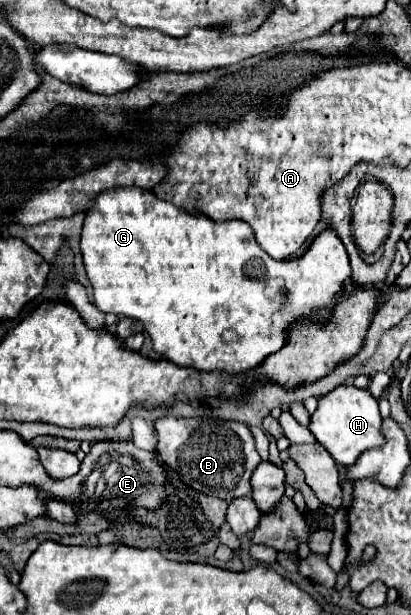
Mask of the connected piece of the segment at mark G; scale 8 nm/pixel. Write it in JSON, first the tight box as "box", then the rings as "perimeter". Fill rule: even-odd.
{"box":[81,187,351,375],"perimeter":[[[113,187],[109,191],[101,191],[99,195],[95,195],[91,199],[91,209],[85,213],[85,223],[83,223],[81,255],[83,255],[87,279],[91,281],[91,287],[93,287],[93,301],[95,301],[95,305],[97,305],[99,311],[103,311],[103,313],[115,313],[115,315],[123,315],[123,317],[131,317],[131,319],[141,321],[143,327],[145,327],[145,331],[153,339],[153,349],[157,353],[161,353],[165,359],[173,361],[175,365],[195,367],[199,371],[223,371],[223,373],[229,373],[229,375],[237,375],[237,373],[251,371],[269,353],[279,351],[281,345],[285,343],[285,329],[295,319],[299,319],[301,315],[313,317],[317,321],[329,319],[329,315],[333,311],[333,305],[335,305],[335,295],[341,291],[343,281],[351,277],[351,265],[349,265],[349,257],[347,257],[345,245],[343,245],[341,237],[337,235],[337,231],[333,227],[323,229],[313,239],[313,243],[309,245],[309,249],[301,257],[275,261],[275,259],[271,259],[259,247],[259,243],[253,237],[251,227],[243,219],[215,221],[215,219],[207,217],[205,213],[191,213],[191,211],[181,209],[181,207],[169,203],[169,201],[159,201],[151,191],[137,189],[137,187]]]}

